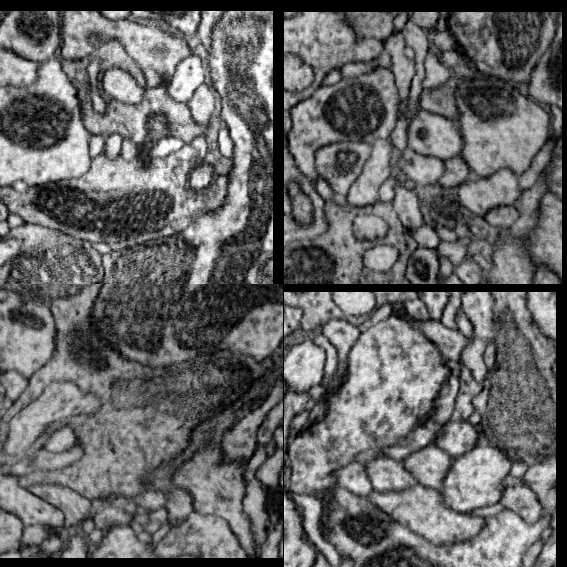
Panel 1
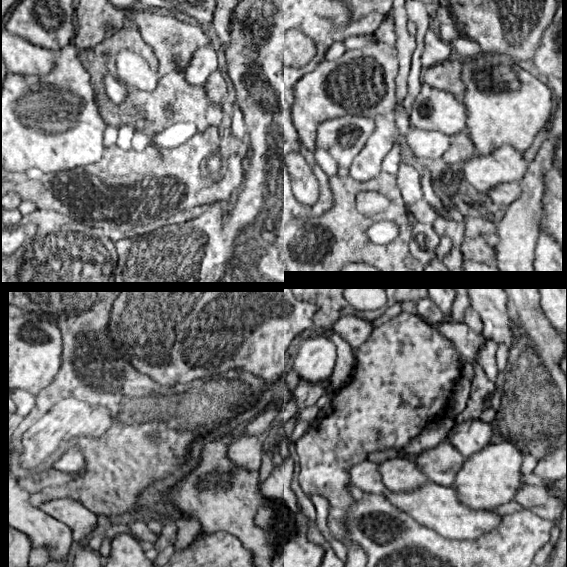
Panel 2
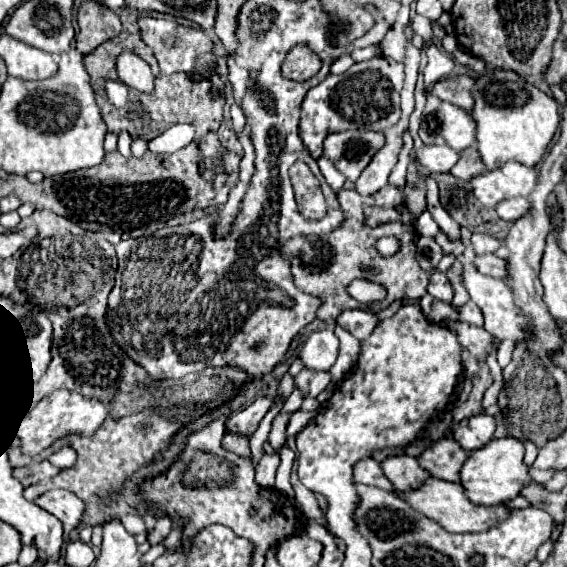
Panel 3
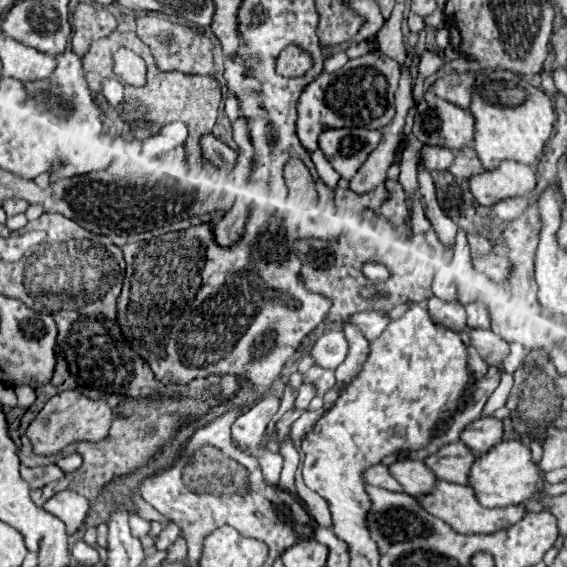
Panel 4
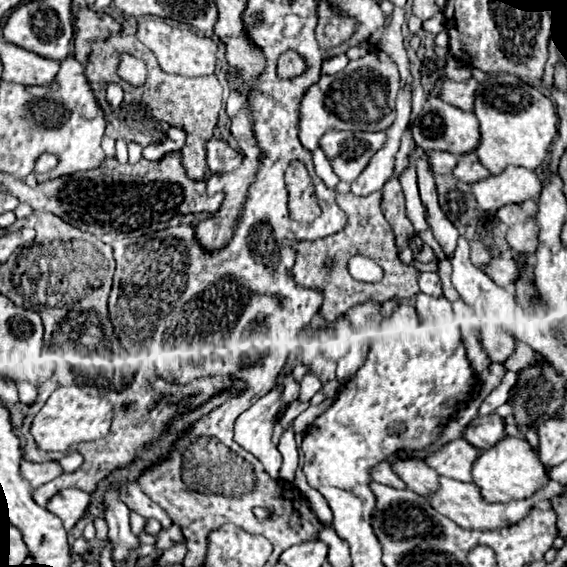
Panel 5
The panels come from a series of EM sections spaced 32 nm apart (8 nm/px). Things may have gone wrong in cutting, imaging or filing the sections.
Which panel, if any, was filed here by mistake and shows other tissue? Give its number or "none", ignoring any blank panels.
none

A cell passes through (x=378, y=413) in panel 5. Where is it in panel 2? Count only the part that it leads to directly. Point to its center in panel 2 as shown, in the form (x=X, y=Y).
(x=403, y=378)

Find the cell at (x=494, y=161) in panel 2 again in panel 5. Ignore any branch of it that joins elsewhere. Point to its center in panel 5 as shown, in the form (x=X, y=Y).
(x=517, y=185)

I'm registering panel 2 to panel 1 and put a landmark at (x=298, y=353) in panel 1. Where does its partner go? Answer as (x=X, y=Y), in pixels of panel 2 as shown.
(x=308, y=350)

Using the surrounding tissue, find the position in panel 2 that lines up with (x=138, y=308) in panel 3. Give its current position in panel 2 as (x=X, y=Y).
(x=146, y=316)

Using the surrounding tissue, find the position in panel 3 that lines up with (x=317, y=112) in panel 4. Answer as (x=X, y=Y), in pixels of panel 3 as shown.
(x=323, y=115)

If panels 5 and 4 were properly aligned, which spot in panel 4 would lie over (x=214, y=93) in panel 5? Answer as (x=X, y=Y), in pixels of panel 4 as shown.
(x=214, y=90)

